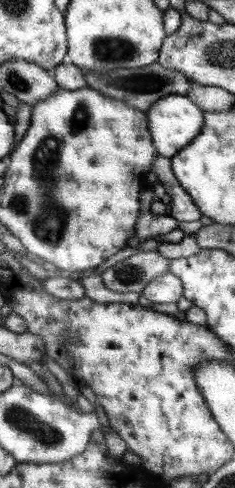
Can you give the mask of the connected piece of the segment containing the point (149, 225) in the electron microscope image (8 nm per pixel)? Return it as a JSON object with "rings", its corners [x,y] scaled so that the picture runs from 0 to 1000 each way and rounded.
{"rings":[[[621,383],[621,389],[591,393],[587,412],[596,412],[600,447],[579,455],[579,480],[570,482],[600,496],[711,482],[715,475],[757,467],[762,451],[732,447],[715,436],[698,441],[647,436],[638,422],[651,404],[647,385]]]}

